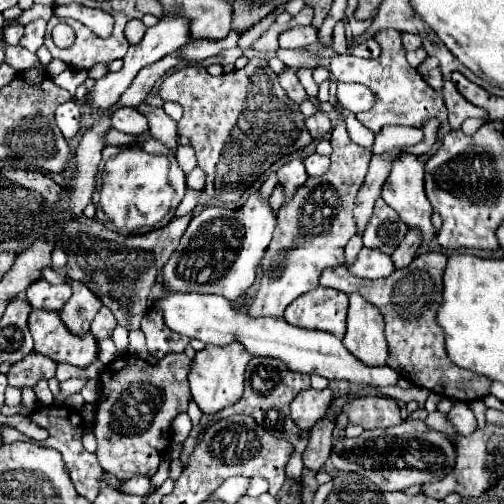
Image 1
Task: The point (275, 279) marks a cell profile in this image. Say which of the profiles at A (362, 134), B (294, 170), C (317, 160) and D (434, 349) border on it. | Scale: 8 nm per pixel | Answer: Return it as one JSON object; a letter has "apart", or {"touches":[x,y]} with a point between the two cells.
{"A":{"touches":[351,139]},"B":{"touches":[298,188]},"C":{"touches":[323,173]},"D":{"touches":[328,268]}}

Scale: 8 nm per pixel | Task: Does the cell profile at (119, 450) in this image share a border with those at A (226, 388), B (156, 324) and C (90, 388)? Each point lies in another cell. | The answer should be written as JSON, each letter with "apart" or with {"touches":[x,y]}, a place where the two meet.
{"A":{"touches":[188,380]},"B":{"touches":[171,352]},"C":{"touches":[99,391]}}

